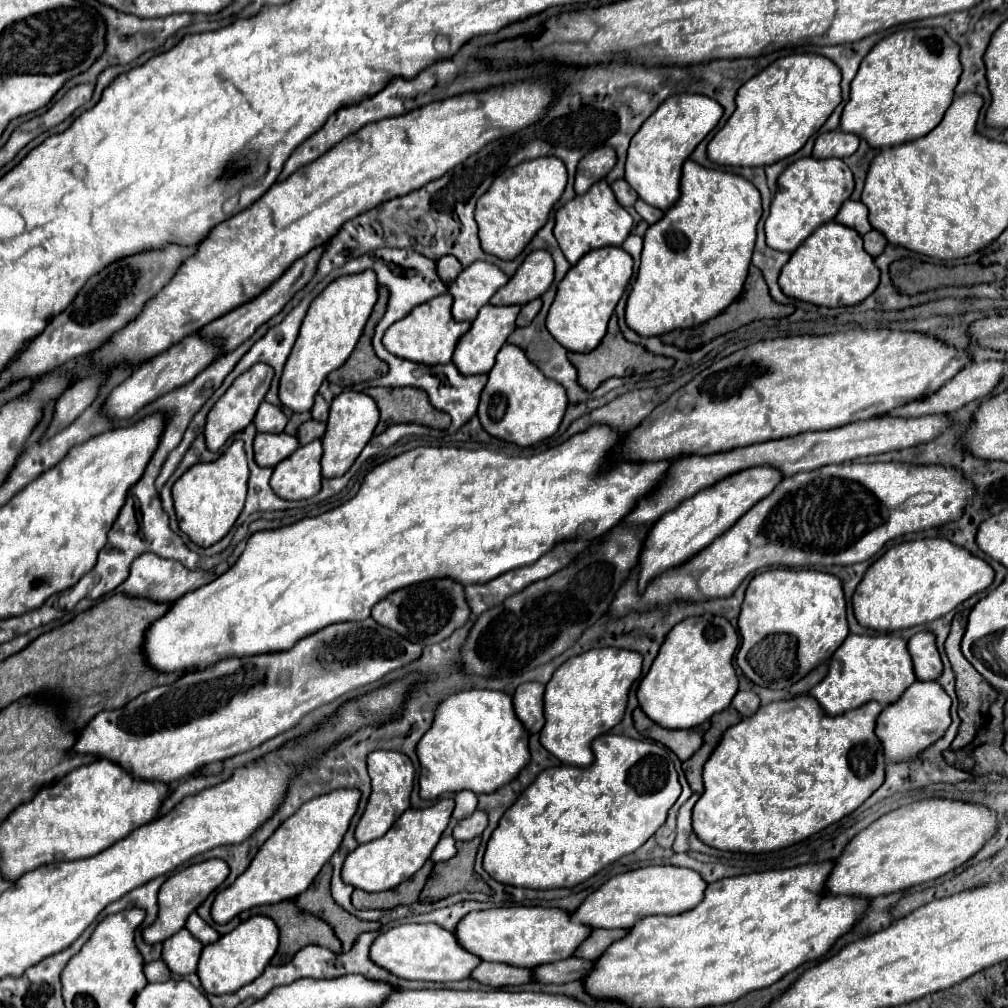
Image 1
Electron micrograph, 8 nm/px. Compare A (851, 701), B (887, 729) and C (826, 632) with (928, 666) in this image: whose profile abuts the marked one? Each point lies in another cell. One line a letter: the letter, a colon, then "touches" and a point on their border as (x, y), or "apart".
A: touches (911, 660)
B: touches (927, 680)
C: apart

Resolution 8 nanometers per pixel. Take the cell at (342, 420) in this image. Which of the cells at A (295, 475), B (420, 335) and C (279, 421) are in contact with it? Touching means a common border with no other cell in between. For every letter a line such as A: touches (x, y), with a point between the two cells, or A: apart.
A: touches (321, 458)
B: apart
C: apart

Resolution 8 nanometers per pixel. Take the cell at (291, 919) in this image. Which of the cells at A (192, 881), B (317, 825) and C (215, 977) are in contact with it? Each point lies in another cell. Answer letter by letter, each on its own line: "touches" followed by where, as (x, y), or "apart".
A: apart
B: touches (275, 903)
C: touches (279, 936)

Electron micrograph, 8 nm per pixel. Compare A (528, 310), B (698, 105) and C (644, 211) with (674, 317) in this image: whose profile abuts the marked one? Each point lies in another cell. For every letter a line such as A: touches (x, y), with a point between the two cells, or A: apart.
A: apart
B: touches (679, 186)
C: touches (658, 220)

